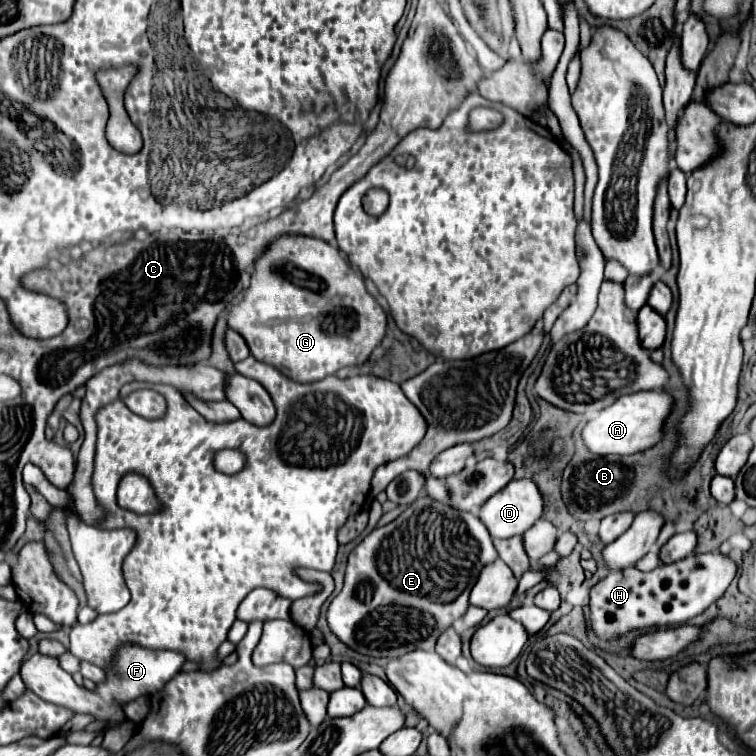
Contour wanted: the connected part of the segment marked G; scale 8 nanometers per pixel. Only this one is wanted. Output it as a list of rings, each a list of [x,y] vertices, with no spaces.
[[[283,234],[273,240],[257,258],[251,270],[251,284],[245,296],[231,306],[227,326],[239,332],[251,354],[295,382],[317,382],[343,366],[367,362],[373,348],[383,340],[387,318],[377,300],[367,292],[365,282],[339,256],[339,248],[309,236]]]

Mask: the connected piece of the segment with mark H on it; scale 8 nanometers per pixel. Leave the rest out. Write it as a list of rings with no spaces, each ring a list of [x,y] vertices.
[[[721,552],[689,554],[687,558],[663,564],[651,572],[625,568],[611,572],[591,588],[589,626],[601,638],[611,638],[637,628],[681,624],[723,596],[737,574],[737,564]]]

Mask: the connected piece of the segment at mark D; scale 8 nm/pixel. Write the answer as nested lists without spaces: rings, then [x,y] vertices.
[[[523,478],[511,480],[503,490],[499,490],[499,494],[493,494],[485,502],[479,518],[483,520],[493,538],[511,538],[529,530],[541,518],[541,514],[543,514],[543,494],[533,480]]]

